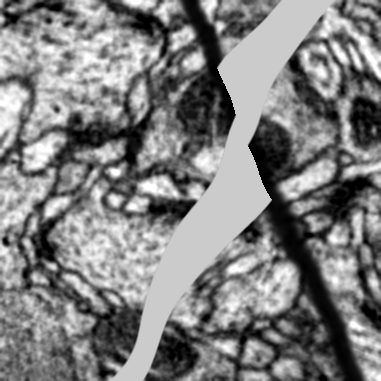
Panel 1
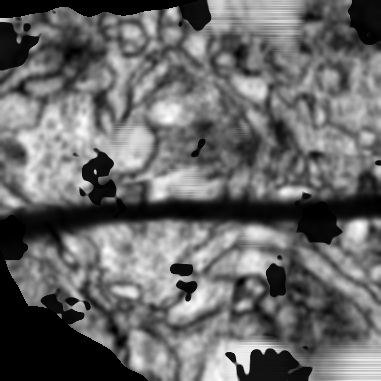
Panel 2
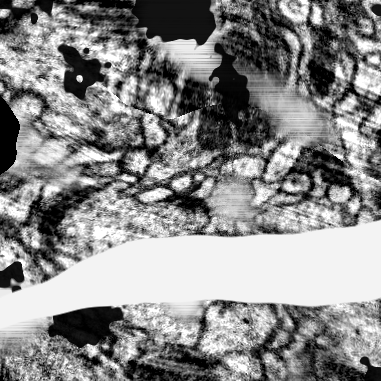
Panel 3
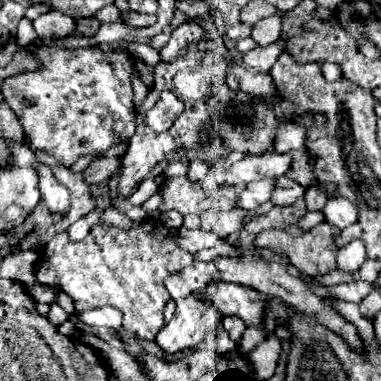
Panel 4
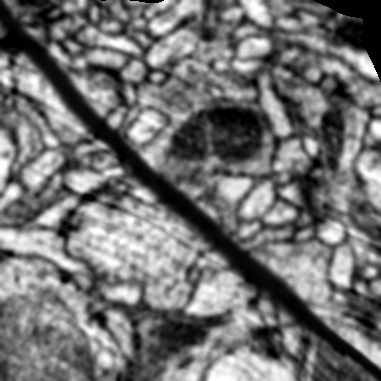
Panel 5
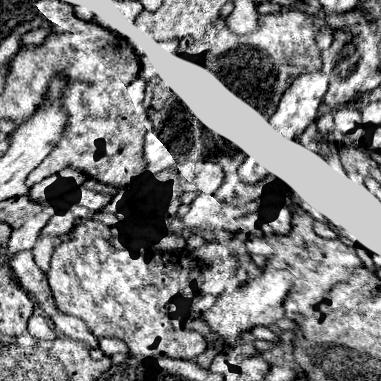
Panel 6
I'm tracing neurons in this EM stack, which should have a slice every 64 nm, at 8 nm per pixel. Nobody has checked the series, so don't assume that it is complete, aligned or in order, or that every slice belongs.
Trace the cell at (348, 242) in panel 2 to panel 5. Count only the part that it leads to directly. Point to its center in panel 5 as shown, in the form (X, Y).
(342, 269)

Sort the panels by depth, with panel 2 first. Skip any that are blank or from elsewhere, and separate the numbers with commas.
2, 4, 5, 3, 1, 6

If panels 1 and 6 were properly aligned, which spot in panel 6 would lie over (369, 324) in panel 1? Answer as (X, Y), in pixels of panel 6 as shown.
(368, 294)

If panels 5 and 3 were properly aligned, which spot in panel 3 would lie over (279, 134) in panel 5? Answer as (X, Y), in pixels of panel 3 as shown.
(272, 80)

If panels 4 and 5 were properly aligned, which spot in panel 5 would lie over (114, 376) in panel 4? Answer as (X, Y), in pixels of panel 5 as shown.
(123, 357)

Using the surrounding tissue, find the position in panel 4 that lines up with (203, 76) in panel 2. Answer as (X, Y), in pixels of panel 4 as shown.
(215, 49)

